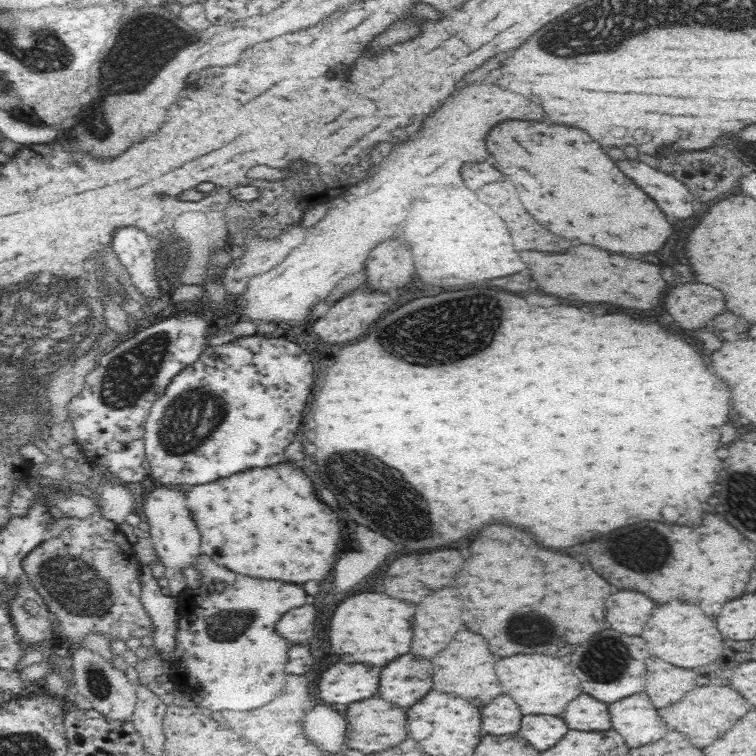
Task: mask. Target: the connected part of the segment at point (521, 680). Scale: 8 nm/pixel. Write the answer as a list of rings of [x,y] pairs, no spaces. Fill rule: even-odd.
[[[516,654],[496,662],[498,682],[506,694],[518,704],[520,712],[526,714],[550,714],[560,716],[566,710],[566,704],[576,698],[580,690],[580,680],[574,676],[572,668],[558,658],[538,656],[538,654]],[[534,690],[534,692],[528,692]]]

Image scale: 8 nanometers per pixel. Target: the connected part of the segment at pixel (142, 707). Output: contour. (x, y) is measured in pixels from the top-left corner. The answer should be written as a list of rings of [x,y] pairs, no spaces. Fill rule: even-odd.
[[[152,690],[136,691],[136,706],[134,712],[130,714],[130,723],[132,727],[136,727],[141,735],[157,740],[163,733],[162,722],[166,709],[156,702],[156,696],[152,696]],[[150,692],[150,694],[146,694]]]

